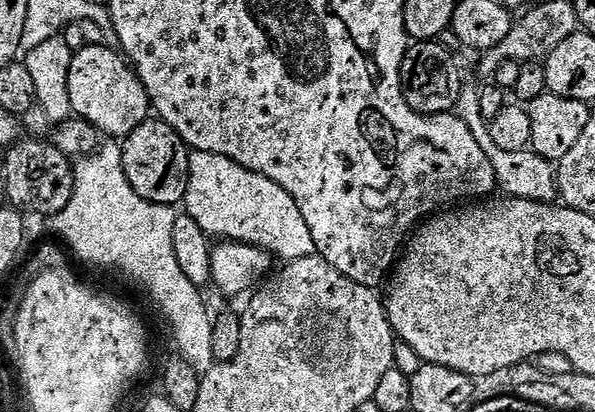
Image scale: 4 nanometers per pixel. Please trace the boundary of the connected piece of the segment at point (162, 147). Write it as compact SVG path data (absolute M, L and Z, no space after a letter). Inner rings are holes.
M150 118L140 124L124 141L123 162L129 181L143 198L156 204L177 206L188 197L191 156L185 140L169 124Z

